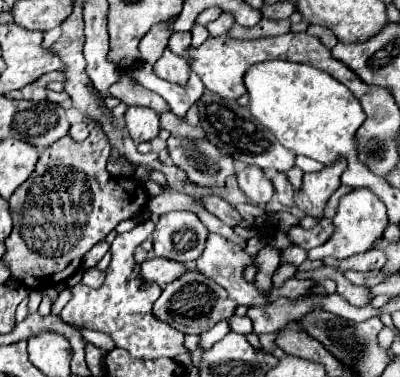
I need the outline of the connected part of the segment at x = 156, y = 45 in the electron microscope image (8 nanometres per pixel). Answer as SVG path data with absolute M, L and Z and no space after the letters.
M174 21L172 23L166 23L166 27L164 25L158 25L160 31L148 31L142 37L142 41L140 41L140 55L142 55L142 59L146 63L154 65L162 57L166 45L168 45L168 39L172 35L172 31L170 31L172 25L174 25Z

